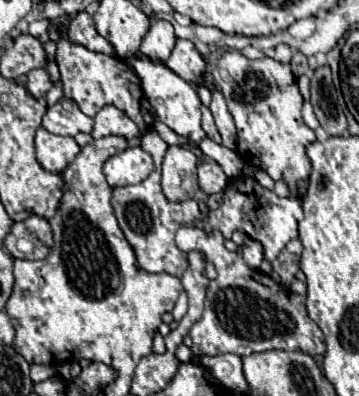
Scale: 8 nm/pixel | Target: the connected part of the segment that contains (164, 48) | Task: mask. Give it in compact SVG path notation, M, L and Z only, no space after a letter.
M153 19L151 29L143 37L141 53L147 55L151 61L165 61L175 47L175 39L177 37L175 37L173 25L169 21Z

